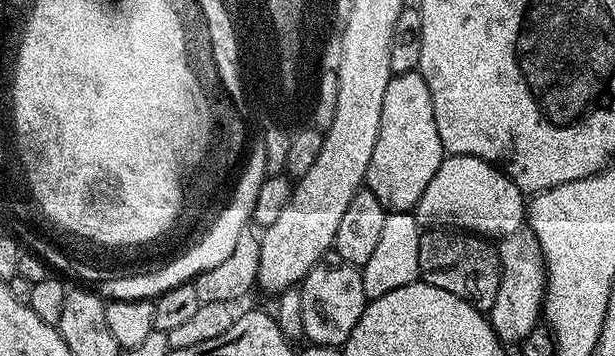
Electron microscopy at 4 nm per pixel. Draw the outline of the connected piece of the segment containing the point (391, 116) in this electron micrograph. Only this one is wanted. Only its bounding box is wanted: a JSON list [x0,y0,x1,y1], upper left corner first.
[365,72,444,211]

